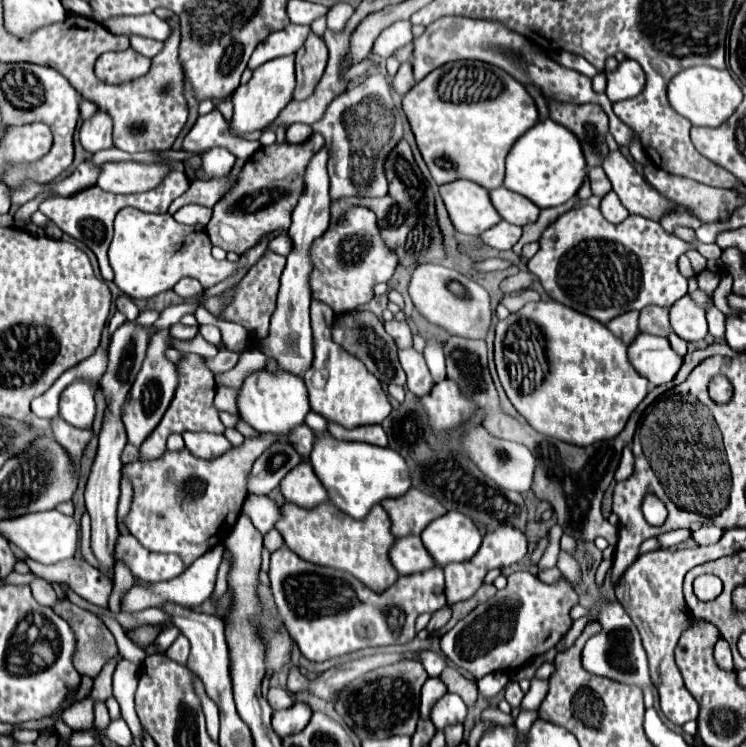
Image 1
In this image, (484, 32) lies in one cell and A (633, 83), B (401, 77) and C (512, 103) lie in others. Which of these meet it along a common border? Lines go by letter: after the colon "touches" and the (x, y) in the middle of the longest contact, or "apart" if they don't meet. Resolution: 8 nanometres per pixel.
A: touches (608, 97)
B: touches (413, 70)
C: touches (479, 60)

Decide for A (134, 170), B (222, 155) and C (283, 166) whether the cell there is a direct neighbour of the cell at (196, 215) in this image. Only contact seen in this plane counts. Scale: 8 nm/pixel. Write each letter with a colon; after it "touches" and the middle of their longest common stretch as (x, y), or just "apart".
A: apart
B: apart
C: touches (210, 218)

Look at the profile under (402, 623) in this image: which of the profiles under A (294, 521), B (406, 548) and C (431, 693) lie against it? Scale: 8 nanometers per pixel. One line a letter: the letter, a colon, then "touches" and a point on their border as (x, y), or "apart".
A: touches (339, 569)
B: touches (419, 572)
C: apart

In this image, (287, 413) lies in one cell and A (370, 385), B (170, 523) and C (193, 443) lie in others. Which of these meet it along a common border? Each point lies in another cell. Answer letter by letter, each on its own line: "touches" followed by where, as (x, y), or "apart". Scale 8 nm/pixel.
A: touches (307, 392)
B: touches (271, 434)
C: apart

